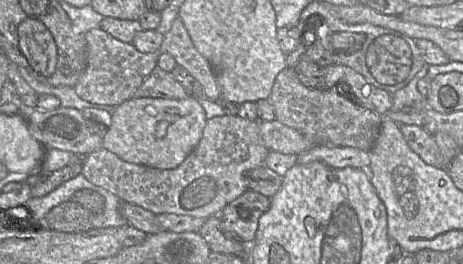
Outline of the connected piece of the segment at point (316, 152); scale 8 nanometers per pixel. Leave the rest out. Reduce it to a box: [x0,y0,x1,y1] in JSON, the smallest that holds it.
[296,146,370,172]

